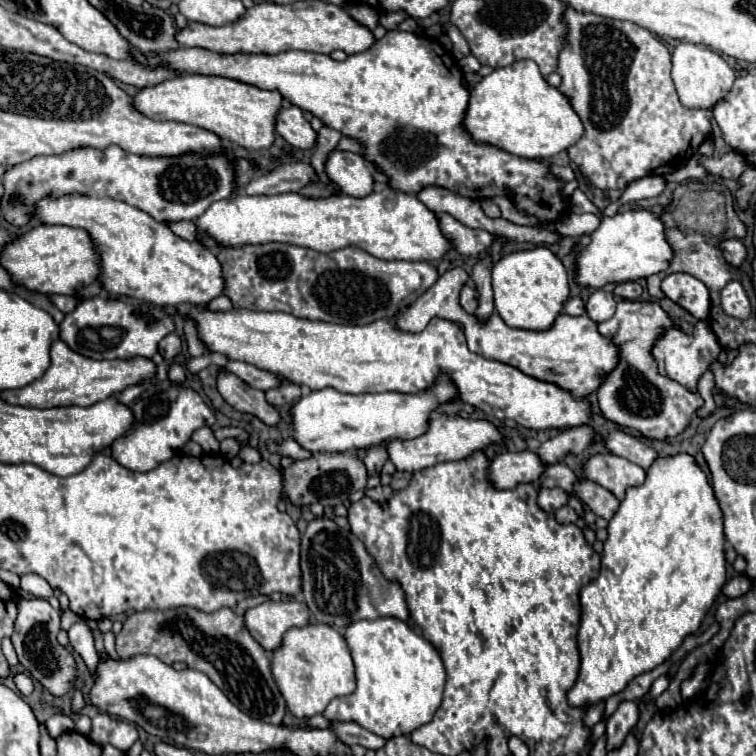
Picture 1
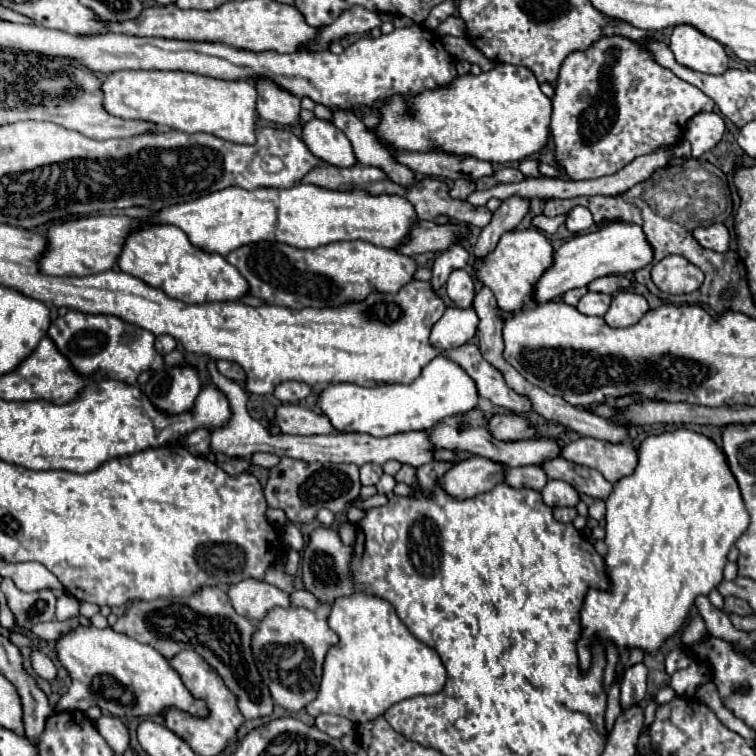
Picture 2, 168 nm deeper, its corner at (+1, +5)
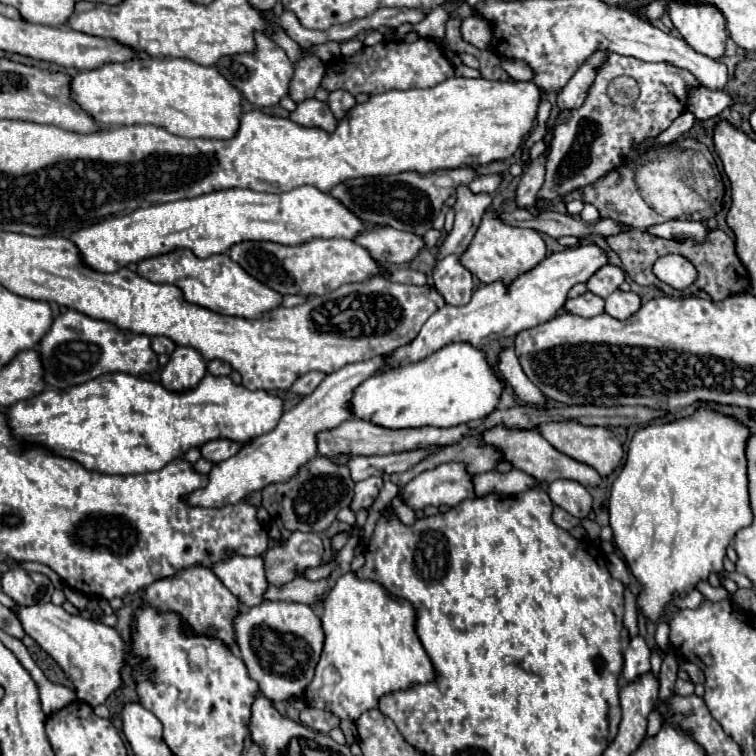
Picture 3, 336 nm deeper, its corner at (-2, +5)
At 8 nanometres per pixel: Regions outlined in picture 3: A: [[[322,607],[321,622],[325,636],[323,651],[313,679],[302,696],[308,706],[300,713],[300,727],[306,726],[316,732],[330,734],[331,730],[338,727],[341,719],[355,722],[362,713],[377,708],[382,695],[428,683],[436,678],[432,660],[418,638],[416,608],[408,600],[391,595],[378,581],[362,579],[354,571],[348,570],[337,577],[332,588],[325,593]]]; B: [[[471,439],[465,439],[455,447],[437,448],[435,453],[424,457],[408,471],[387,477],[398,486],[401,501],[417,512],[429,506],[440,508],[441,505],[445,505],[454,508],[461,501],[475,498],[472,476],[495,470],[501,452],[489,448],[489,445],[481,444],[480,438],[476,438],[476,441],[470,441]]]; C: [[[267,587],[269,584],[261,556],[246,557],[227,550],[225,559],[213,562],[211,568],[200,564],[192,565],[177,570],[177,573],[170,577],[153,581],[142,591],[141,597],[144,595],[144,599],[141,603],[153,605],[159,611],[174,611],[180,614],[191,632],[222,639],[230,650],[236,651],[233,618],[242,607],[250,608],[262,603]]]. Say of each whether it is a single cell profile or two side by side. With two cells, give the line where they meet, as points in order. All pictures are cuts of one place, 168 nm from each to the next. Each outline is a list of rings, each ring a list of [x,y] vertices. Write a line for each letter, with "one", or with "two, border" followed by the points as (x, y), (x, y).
A: two, border (308, 706), (325, 709), (340, 719)
B: two, border (471, 476), (459, 463), (443, 463), (423, 470), (399, 488)
C: two, border (211, 568), (210, 570), (213, 574), (242, 606)

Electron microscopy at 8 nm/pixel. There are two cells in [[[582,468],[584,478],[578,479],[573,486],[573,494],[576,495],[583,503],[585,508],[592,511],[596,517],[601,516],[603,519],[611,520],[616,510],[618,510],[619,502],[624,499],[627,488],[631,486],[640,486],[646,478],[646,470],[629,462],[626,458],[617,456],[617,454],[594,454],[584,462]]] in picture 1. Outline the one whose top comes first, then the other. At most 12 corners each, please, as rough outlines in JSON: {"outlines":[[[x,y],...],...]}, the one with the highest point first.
{"outlines":[[[610,452],[590,456],[585,478],[620,501],[644,468]],[[588,478],[573,494],[596,517],[611,520],[618,498]]]}

